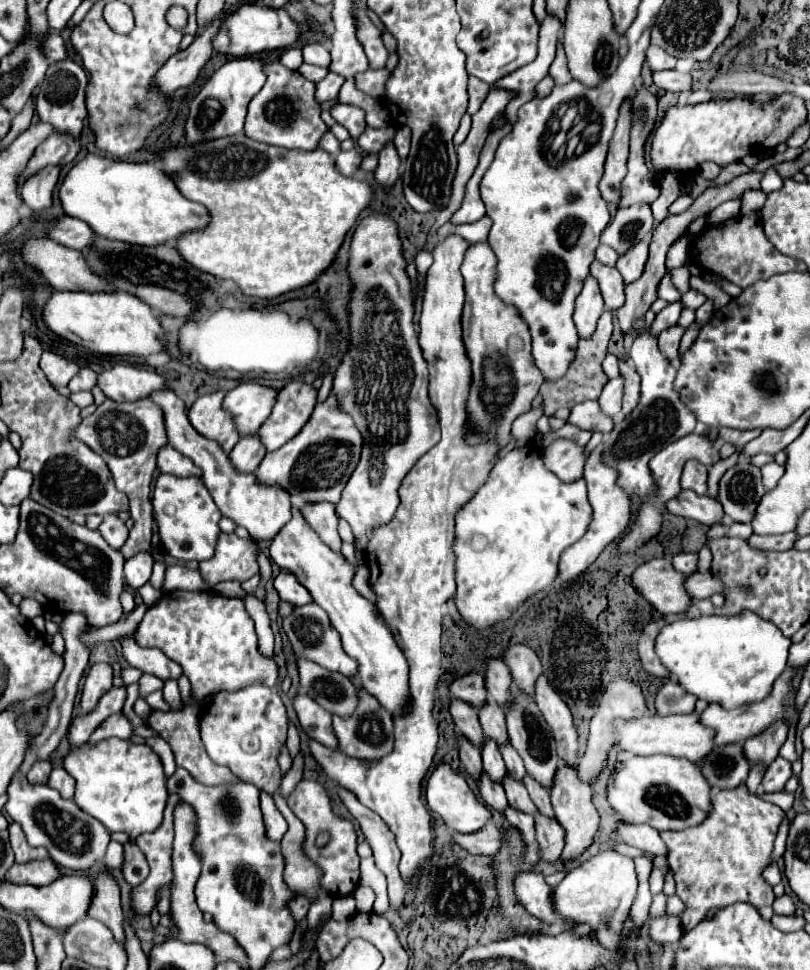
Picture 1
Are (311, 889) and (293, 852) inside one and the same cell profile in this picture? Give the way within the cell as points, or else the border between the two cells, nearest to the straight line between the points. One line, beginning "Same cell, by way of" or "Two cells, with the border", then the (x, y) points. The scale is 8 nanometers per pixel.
Same cell, by way of (301, 871)

